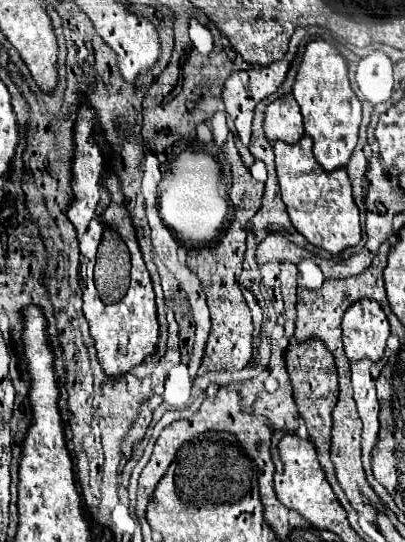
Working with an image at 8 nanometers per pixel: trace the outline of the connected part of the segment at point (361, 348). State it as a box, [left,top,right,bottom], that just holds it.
[341,300,389,362]

